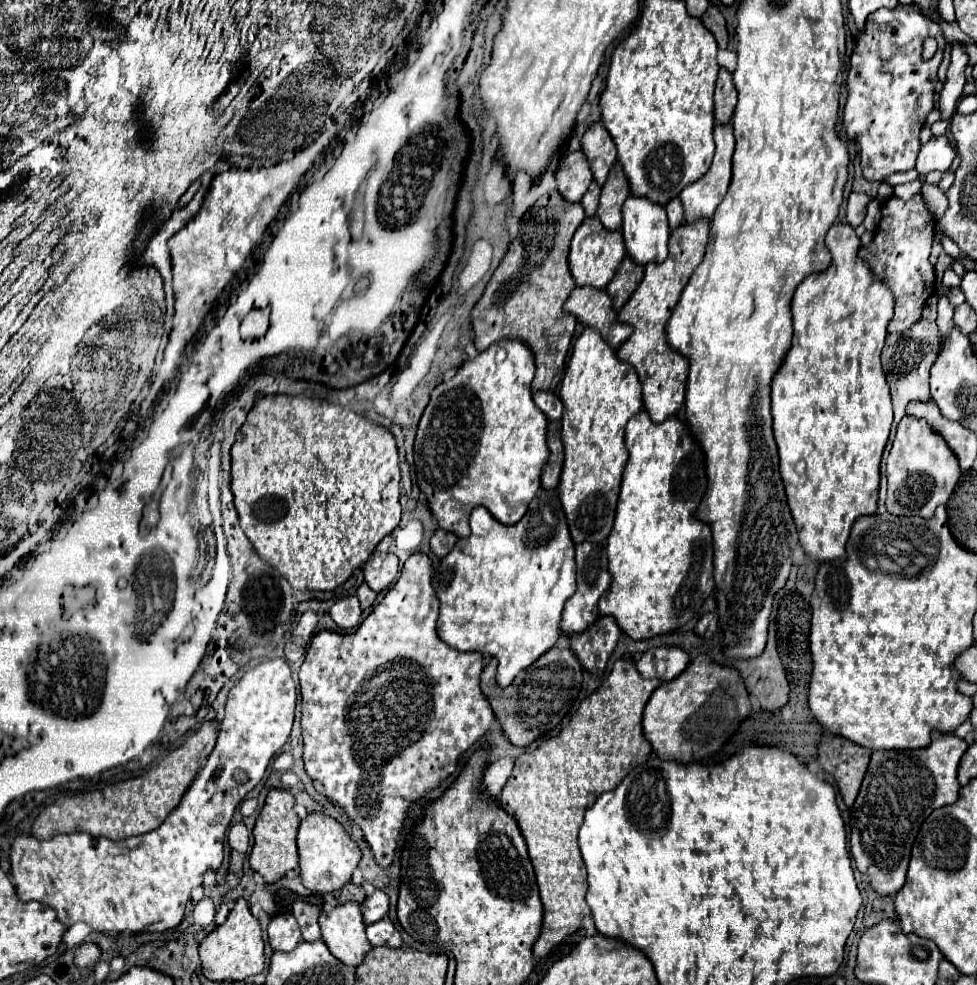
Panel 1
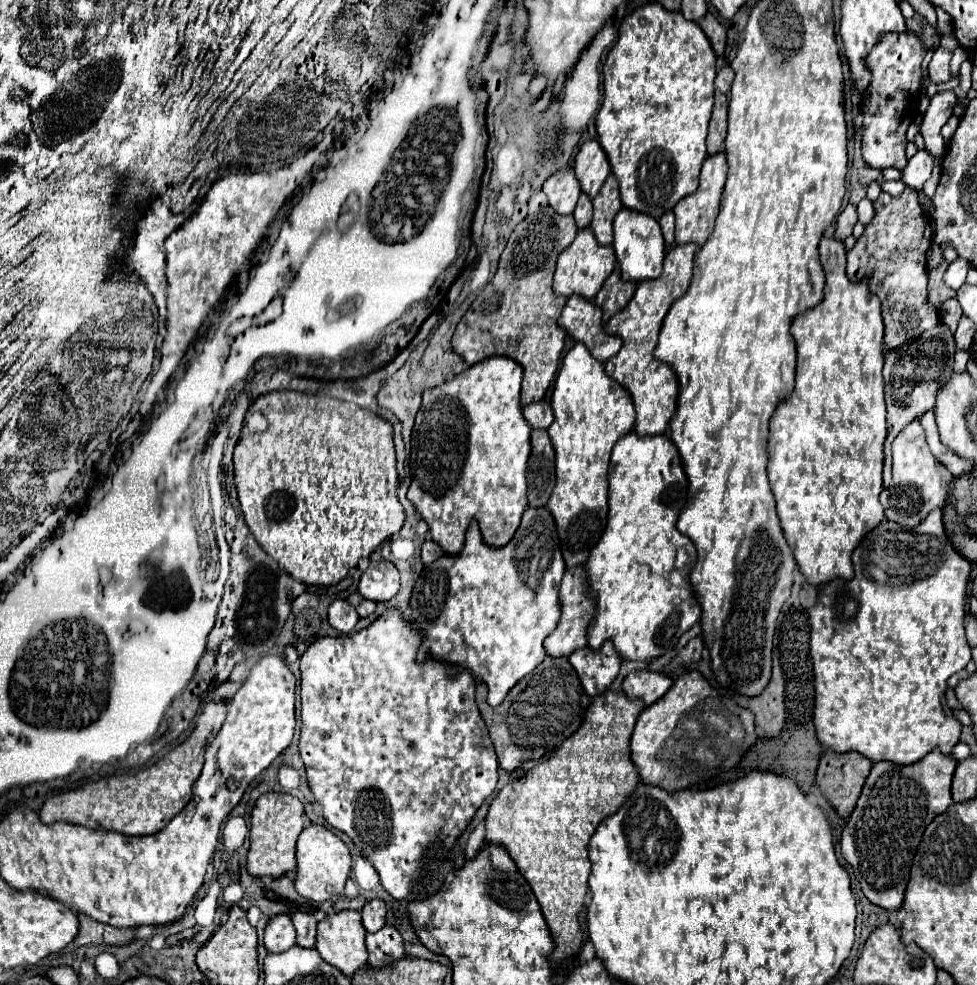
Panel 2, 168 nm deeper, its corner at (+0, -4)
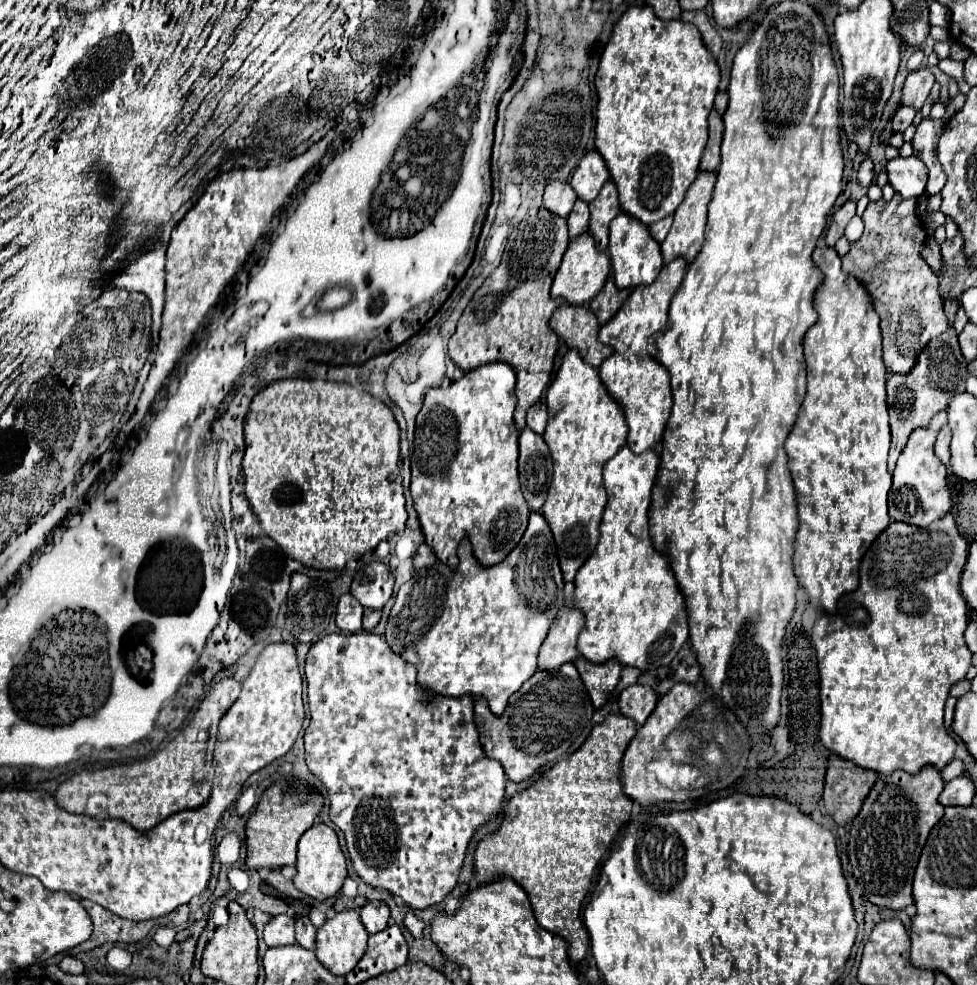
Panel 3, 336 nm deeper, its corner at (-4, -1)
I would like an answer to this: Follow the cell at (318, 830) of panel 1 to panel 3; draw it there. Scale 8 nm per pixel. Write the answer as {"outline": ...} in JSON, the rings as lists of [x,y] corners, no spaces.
{"outline":[[[321,822],[313,824],[299,840],[295,868],[297,868],[297,876],[293,878],[293,882],[295,882],[297,890],[301,890],[303,894],[307,894],[315,900],[327,900],[331,896],[337,896],[347,878],[347,860],[339,846],[339,838],[337,838],[335,830]]]}

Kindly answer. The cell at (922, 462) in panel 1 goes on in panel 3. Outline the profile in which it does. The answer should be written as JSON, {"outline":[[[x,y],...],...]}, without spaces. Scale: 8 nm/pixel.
{"outline":[[[941,410],[931,418],[931,426],[923,430],[915,430],[903,448],[903,454],[897,460],[897,468],[893,472],[893,486],[889,490],[889,516],[891,520],[915,524],[915,526],[929,526],[933,520],[941,518],[951,508],[951,492],[947,488],[947,468],[935,458],[933,442],[937,438],[939,428],[947,424],[947,414]]]}

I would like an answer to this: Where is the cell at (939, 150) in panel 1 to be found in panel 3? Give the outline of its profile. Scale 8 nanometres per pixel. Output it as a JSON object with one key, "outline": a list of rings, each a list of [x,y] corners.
{"outline":[[[893,158],[887,162],[889,184],[903,196],[903,198],[919,198],[925,194],[927,184],[927,168],[923,166],[921,158]]]}

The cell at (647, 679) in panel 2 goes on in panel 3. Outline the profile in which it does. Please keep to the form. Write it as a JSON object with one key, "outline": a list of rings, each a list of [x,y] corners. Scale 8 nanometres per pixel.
{"outline":[[[631,684],[619,696],[619,710],[623,716],[633,718],[641,726],[653,712],[657,700],[659,700],[659,696],[657,696],[657,692],[651,690],[651,686]]]}

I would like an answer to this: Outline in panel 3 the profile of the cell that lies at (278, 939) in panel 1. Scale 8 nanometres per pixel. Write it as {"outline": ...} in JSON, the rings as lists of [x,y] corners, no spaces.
{"outline":[[[273,916],[263,932],[267,946],[287,946],[295,942],[295,920],[289,916]]]}

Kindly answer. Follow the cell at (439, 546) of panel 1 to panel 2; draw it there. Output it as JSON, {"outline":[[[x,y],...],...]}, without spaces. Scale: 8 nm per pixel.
{"outline":[[[427,539],[427,541],[423,543],[423,547],[421,547],[421,561],[423,561],[423,565],[433,563],[433,561],[439,559],[441,555],[443,555],[443,549],[441,549],[437,543],[433,543],[431,539]]]}

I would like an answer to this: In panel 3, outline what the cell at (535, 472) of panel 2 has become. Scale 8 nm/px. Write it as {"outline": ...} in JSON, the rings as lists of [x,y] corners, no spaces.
{"outline":[[[525,428],[519,436],[519,476],[521,490],[529,504],[529,510],[543,508],[547,498],[547,486],[551,484],[551,452],[543,436]]]}

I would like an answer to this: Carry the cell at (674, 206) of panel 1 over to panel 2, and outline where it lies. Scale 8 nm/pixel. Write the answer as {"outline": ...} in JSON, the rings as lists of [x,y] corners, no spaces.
{"outline":[[[665,213],[661,219],[659,219],[659,225],[661,225],[661,231],[663,231],[663,239],[665,239],[665,247],[671,249],[675,245],[675,239],[673,239],[673,231],[675,231],[675,217],[673,213]]]}

